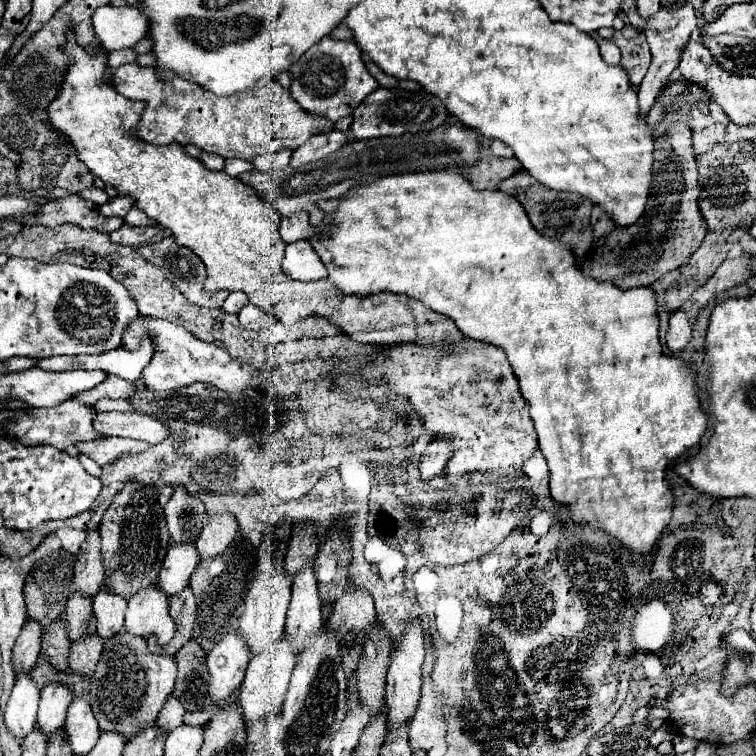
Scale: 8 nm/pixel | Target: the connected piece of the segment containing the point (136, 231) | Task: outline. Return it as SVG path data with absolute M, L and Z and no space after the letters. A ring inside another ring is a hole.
M123 224L123 228L111 232L109 236L111 236L111 240L117 242L117 244L123 244L123 246L135 246L135 244L147 244L159 230L161 230L159 224L143 226L143 228Z

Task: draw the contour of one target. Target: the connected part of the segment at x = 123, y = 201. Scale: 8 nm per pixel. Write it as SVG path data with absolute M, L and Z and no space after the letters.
M117 196L117 198L111 198L109 202L105 202L105 204L101 204L99 206L99 210L101 210L101 214L103 216L125 216L129 210L131 210L131 206L133 206L133 200L129 198L129 196Z

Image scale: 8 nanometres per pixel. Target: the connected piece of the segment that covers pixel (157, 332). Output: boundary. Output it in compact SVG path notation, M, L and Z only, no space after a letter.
M153 316L133 318L123 330L121 348L137 350L145 336L149 336L155 346L155 354L153 354L149 366L141 374L141 380L143 380L145 388L149 388L149 390L157 390L157 386L183 388L183 386L189 386L195 382L207 382L225 392L237 392L237 390L243 392L249 388L259 388L263 382L261 376L253 374L253 368L249 368L247 364L241 364L237 360L231 360L227 350L223 350L215 344L209 344L209 342L201 342L199 338L189 334L183 326L171 324L167 320L159 320Z

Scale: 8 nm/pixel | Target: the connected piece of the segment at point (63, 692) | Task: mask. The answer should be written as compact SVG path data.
M47 682L41 690L41 702L37 712L37 726L51 736L65 724L67 708L73 700L73 690L61 682Z

